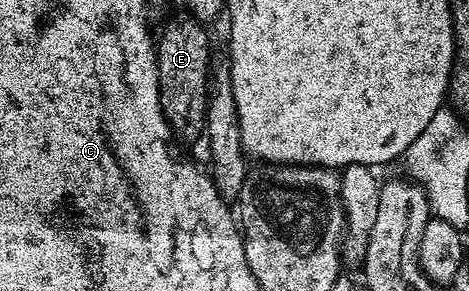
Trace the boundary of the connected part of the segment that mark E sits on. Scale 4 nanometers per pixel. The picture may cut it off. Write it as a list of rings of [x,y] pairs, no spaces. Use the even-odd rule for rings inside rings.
[[[192,16],[176,18],[164,28],[164,35],[159,35],[156,42],[156,63],[158,64],[158,78],[160,80],[160,103],[164,119],[168,121],[171,133],[186,141],[192,142],[196,137],[203,135],[206,130],[206,115],[210,99],[210,67],[212,50],[208,47],[208,34],[204,31],[205,23]]]

